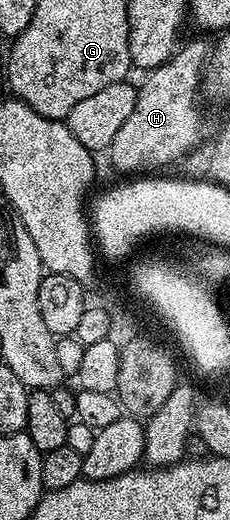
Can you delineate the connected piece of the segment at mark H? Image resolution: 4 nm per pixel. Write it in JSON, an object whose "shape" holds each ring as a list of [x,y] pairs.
{"shape":[[[192,40],[186,44],[177,47],[174,55],[165,64],[151,69],[145,75],[148,77],[145,78],[144,85],[139,85],[134,102],[134,114],[126,118],[118,134],[114,134],[114,142],[106,150],[106,156],[112,159],[112,164],[118,171],[130,172],[126,174],[144,174],[149,170],[158,170],[162,164],[172,164],[179,156],[184,156],[191,148],[199,146],[200,139],[204,136],[204,120],[200,117],[201,101],[198,99],[198,93],[202,69],[208,59],[210,48],[207,43],[204,45],[200,40]]]}

